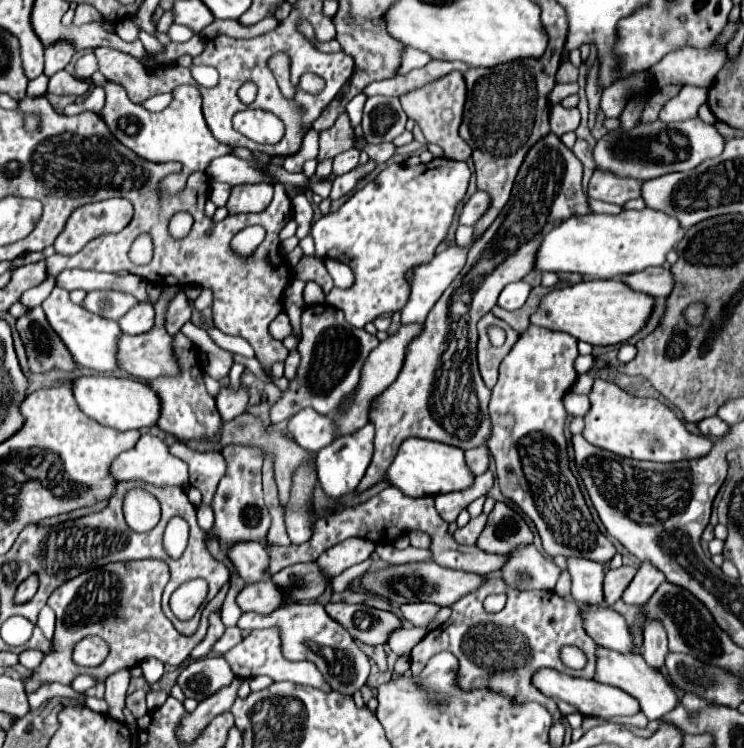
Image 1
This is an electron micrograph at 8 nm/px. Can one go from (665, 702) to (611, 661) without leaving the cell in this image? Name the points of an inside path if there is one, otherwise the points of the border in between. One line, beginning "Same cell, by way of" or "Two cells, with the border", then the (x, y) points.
Same cell, by way of (643, 688)

